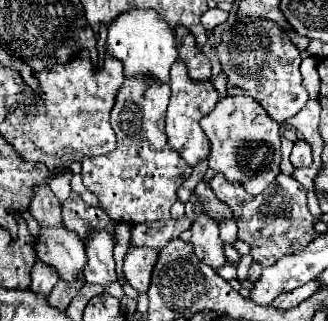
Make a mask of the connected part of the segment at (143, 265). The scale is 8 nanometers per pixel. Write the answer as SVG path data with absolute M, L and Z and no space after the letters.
M130 247L124 257L124 275L138 293L146 293L150 285L150 275L158 259L158 249L150 247Z

